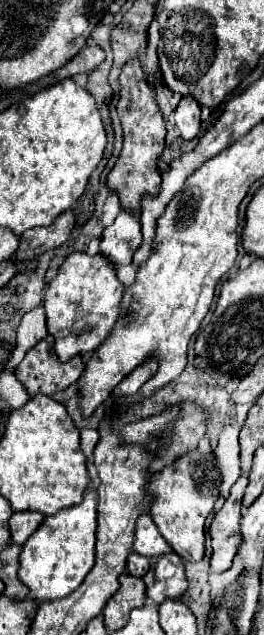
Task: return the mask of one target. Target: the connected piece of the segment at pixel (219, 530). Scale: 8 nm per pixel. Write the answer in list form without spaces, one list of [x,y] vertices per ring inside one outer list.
[[[239,476],[233,484],[229,498],[223,508],[213,516],[211,522],[211,538],[213,538],[213,556],[211,556],[211,572],[223,572],[231,568],[231,562],[237,554],[237,526],[241,522],[241,500],[243,490],[247,486],[247,476]]]

